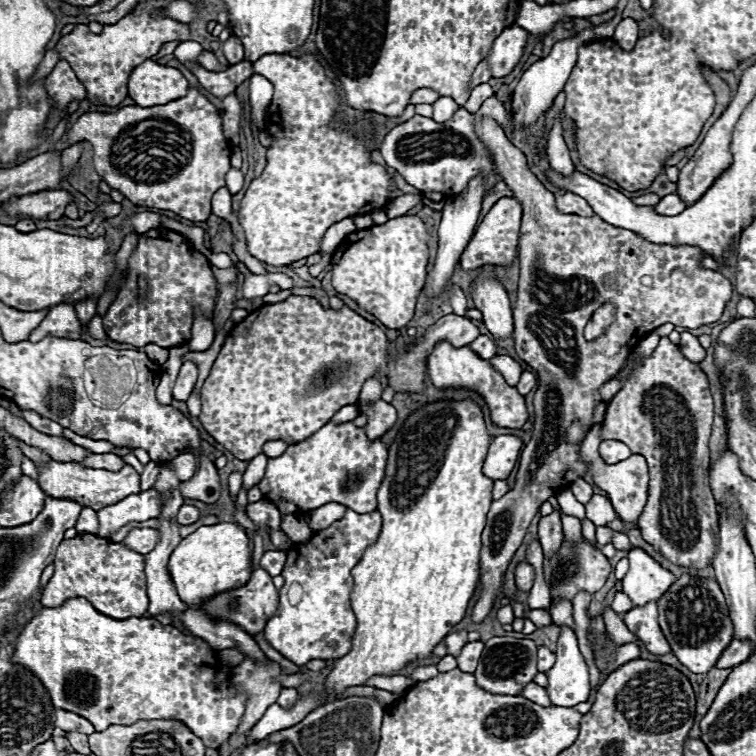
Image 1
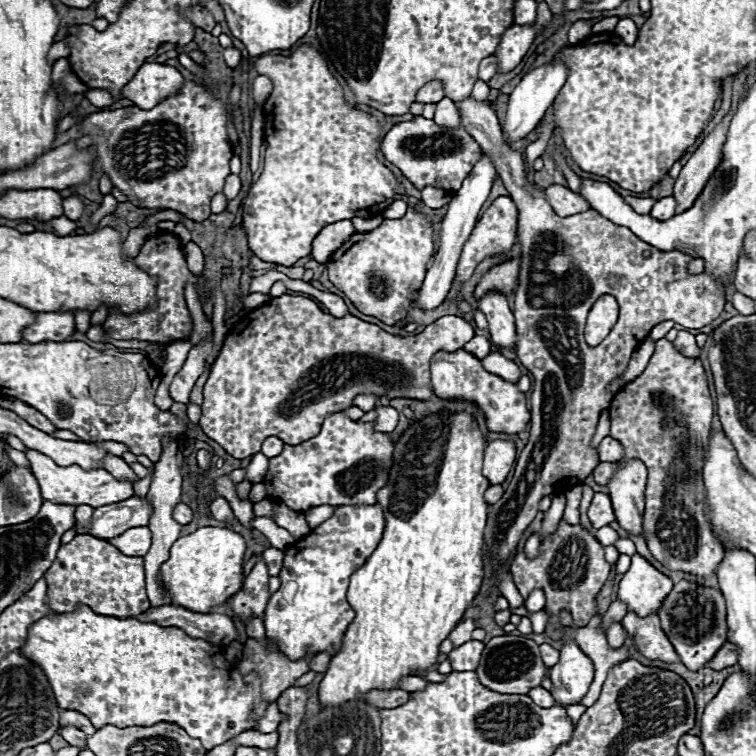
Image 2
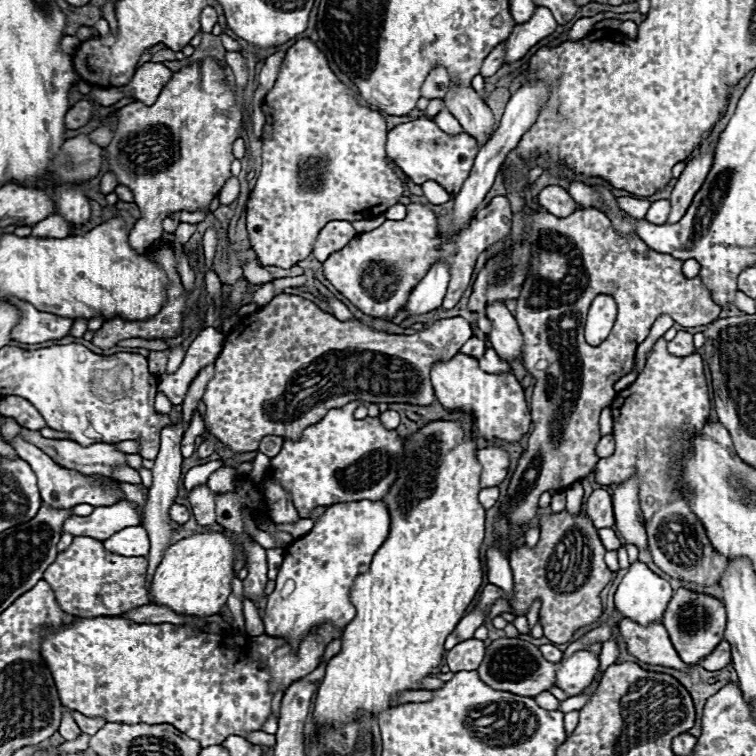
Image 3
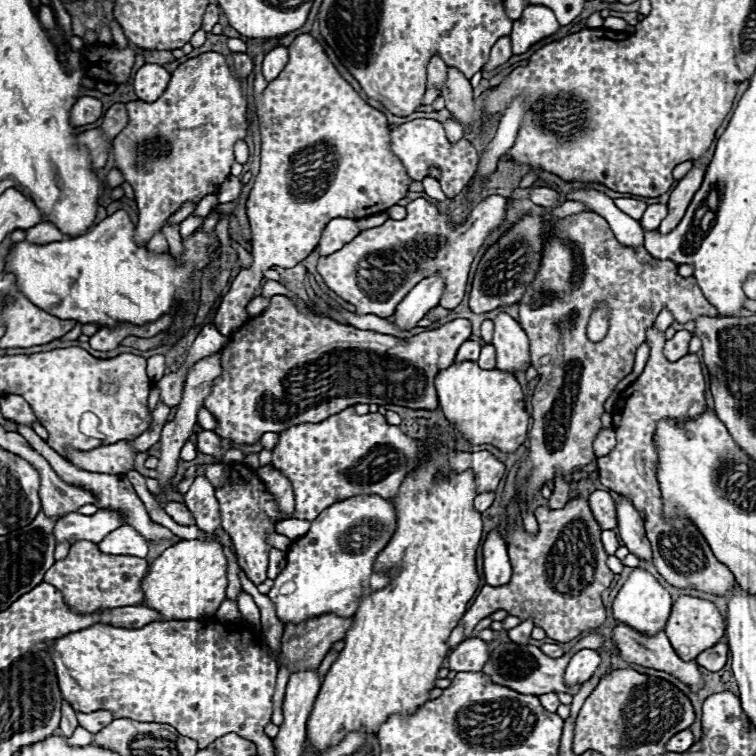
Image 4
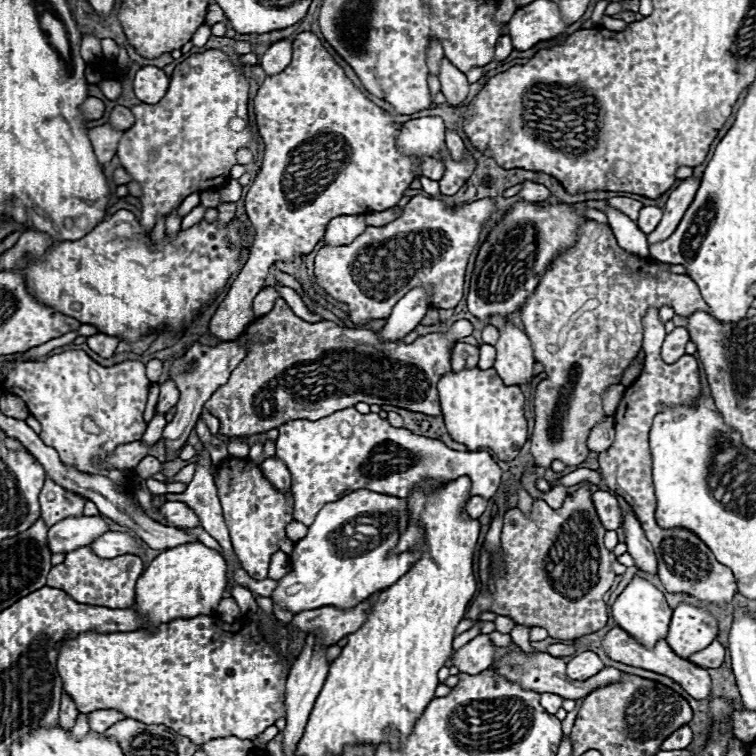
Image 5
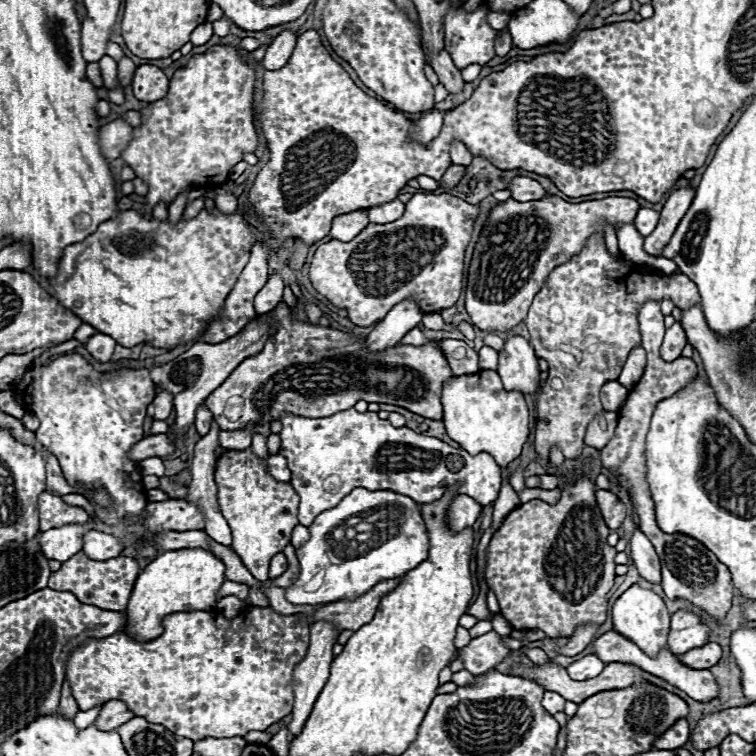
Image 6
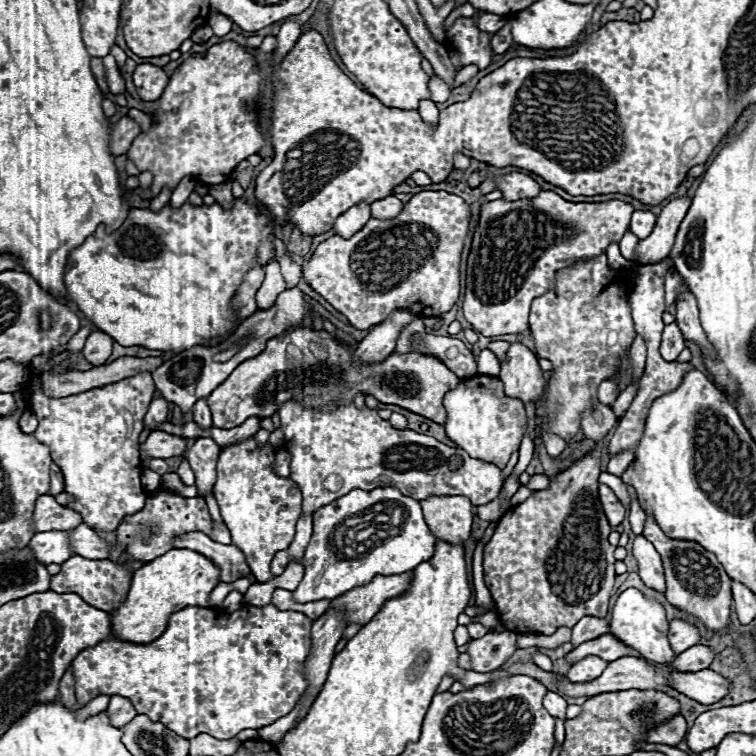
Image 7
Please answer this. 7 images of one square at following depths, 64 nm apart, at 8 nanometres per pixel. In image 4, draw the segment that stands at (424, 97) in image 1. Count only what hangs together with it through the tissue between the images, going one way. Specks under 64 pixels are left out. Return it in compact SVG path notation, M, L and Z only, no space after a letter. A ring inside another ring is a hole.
M434 54L428 64L428 86L436 86L440 90L444 84L444 76L446 76L446 64L438 54Z

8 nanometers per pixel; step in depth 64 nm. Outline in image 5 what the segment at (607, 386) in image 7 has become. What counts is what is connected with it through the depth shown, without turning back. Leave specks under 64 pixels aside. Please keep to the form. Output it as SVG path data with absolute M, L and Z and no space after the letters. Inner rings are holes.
M612 384L612 386L608 386L606 388L606 392L602 394L602 402L604 402L604 408L608 410L608 412L616 412L616 408L618 408L618 404L620 404L620 400L622 400L622 396L624 396L624 392L626 392L626 386L622 386L619 384Z

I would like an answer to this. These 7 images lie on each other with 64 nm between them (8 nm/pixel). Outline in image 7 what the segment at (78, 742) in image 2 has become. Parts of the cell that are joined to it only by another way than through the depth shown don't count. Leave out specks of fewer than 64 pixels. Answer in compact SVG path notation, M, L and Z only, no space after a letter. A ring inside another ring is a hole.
M68 666L62 680L60 680L60 700L64 700L64 704L68 704L68 708L78 708L76 696L74 696L74 676L72 676L72 668Z

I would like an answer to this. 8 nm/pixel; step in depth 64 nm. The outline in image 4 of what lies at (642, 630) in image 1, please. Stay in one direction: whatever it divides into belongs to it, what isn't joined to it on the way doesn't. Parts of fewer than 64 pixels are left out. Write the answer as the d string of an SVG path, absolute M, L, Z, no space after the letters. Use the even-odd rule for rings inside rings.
M618 624L614 630L612 630L612 642L618 650L618 656L622 660L626 660L628 664L640 664L644 668L654 668L654 670L662 670L662 672L668 672L672 676L676 676L678 680L682 680L694 694L700 692L704 688L704 674L698 670L698 664L696 662L684 662L676 656L674 648L668 644L668 638L664 632L658 632L656 636L648 638L640 632L632 632L632 628L624 626L624 624Z

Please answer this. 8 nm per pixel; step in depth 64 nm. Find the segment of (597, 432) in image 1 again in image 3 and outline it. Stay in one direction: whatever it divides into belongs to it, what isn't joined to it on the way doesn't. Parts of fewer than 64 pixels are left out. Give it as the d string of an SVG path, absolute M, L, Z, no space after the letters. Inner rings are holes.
M609 407L602 410L599 418L599 427L601 436L612 433L613 416ZM636 478L616 486L612 494L612 502L614 502L614 514L616 514L616 528L626 540L626 544L636 546L638 550L646 550L648 542L646 542L644 518L638 504Z

